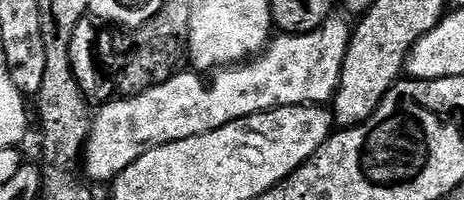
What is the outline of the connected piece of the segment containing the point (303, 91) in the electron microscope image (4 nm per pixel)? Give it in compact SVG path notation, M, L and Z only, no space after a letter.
M339 17L328 18L318 30L308 34L276 37L262 54L242 64L216 69L208 77L212 77L208 82L202 82L199 79L202 77L195 72L176 72L162 86L149 88L136 98L119 96L116 102L108 100L102 103L92 117L91 131L83 147L82 173L92 183L111 184L146 150L213 132L233 120L266 110L330 103L339 91L341 72L353 33L352 23Z

